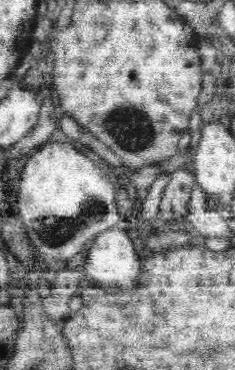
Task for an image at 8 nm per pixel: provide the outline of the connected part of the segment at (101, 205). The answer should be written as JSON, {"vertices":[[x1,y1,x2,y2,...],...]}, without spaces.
{"vertices":[[71,141,47,142,32,155,20,175,18,210,24,228,37,251,61,264,77,255,81,249,91,244,104,231,115,227,119,212,115,201,115,188,106,172,84,154,76,150]]}

